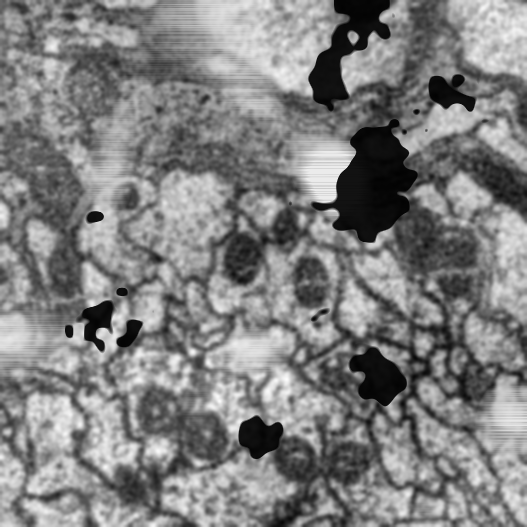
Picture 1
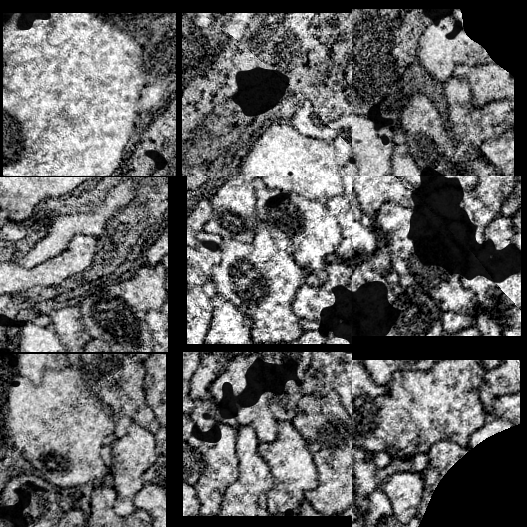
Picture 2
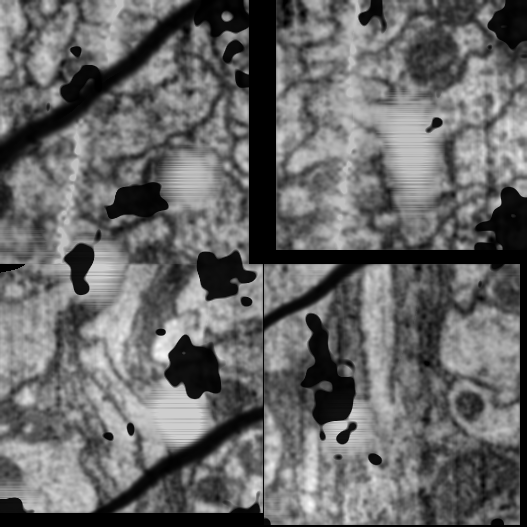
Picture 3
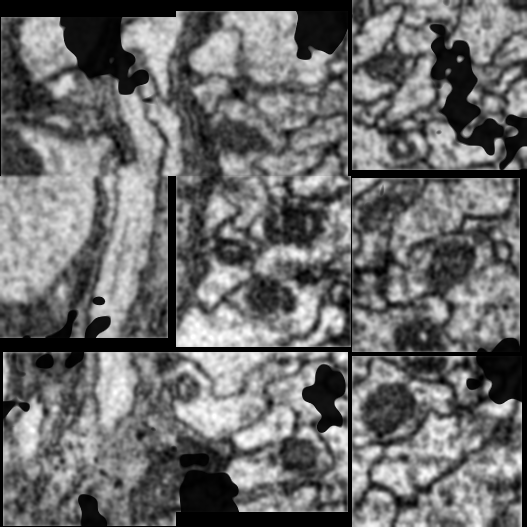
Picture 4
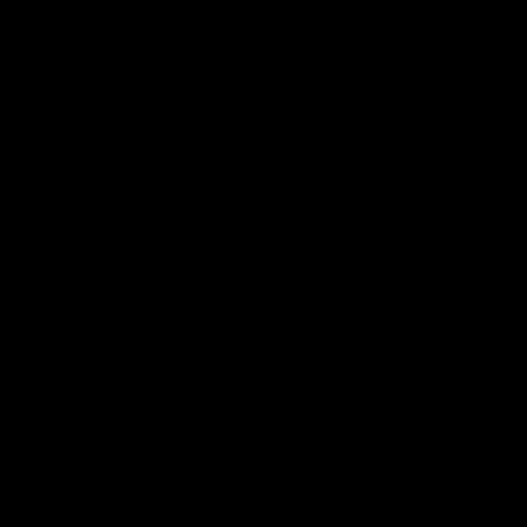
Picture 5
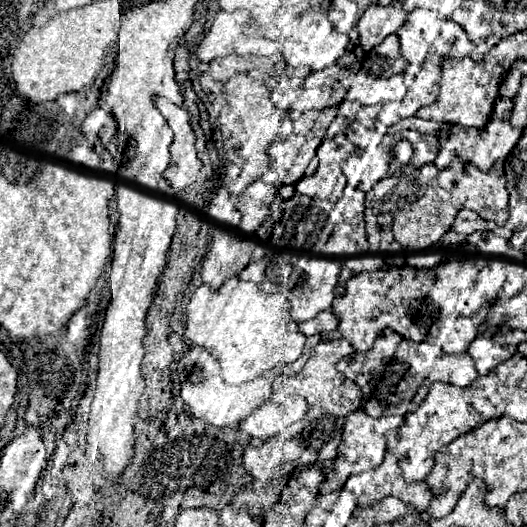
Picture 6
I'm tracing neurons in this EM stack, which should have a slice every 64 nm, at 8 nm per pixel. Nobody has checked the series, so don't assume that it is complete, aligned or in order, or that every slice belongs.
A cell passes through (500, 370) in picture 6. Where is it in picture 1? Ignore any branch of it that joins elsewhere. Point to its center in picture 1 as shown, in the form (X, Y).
(105, 446)

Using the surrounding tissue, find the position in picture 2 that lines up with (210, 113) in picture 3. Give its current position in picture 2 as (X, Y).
(353, 496)

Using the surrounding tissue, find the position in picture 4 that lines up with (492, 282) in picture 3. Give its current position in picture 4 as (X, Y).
(236, 286)

